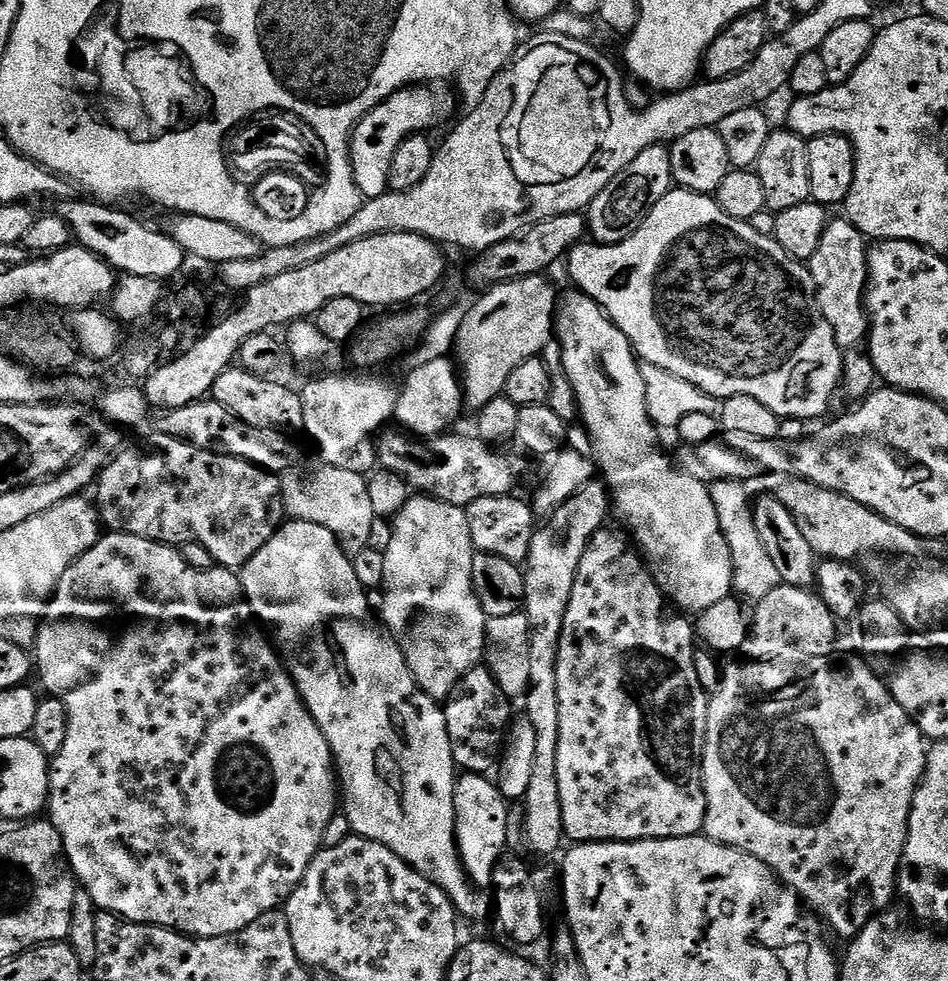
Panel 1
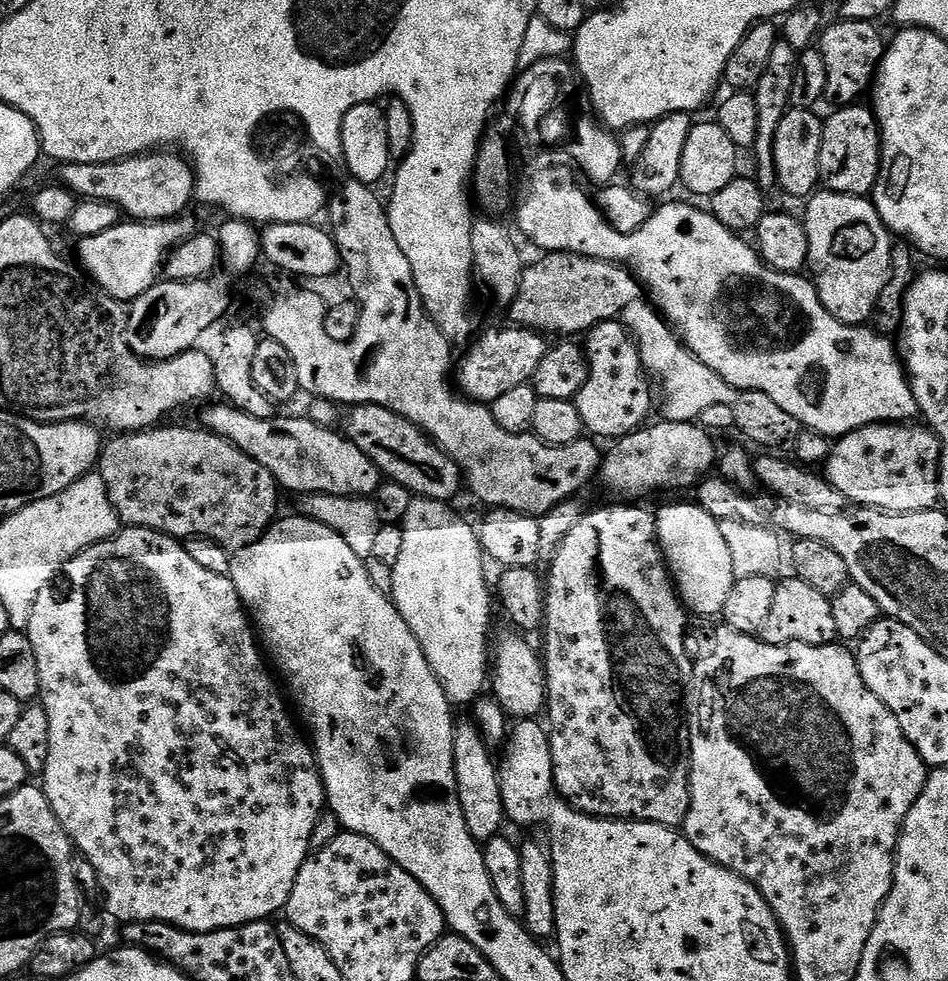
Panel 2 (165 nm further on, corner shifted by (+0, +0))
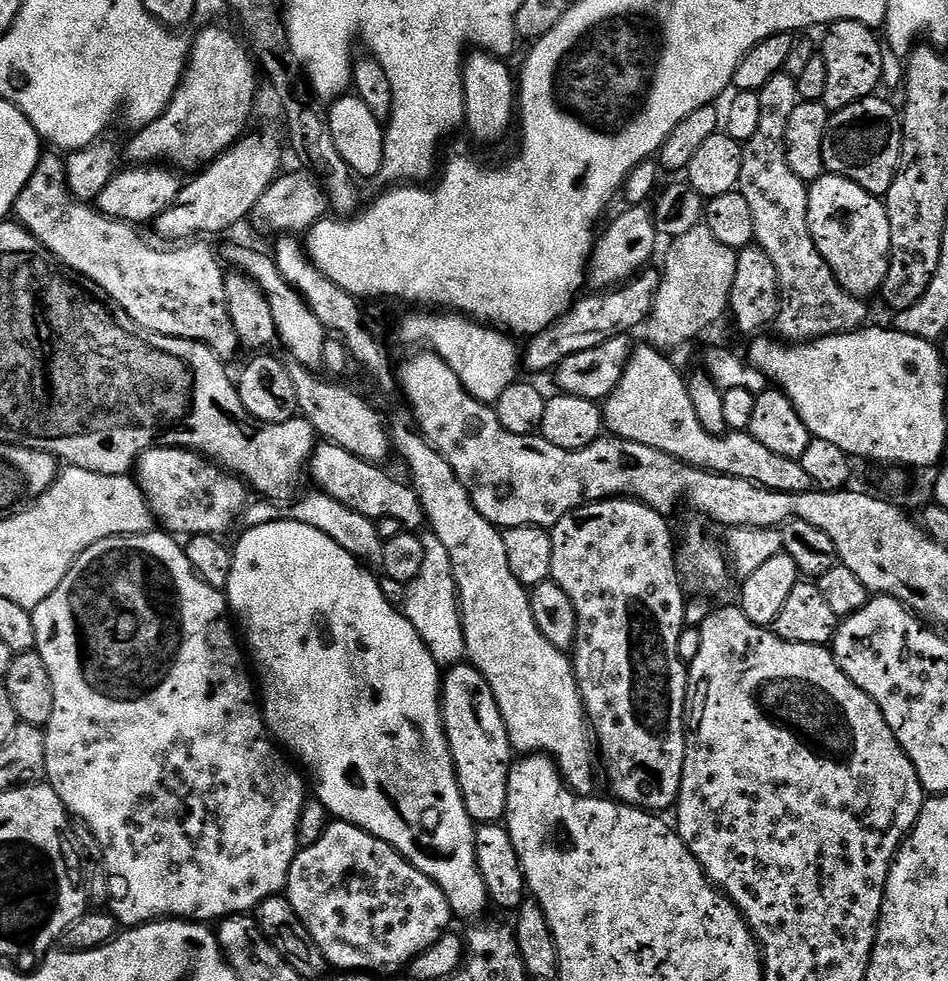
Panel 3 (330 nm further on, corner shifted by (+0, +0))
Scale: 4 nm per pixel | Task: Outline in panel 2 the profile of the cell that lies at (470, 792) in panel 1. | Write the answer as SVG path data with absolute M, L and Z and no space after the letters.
M457 723L454 738L454 774L456 775L456 797L460 799L462 814L470 834L478 842L487 842L501 835L503 824L506 824L504 803L500 793L500 773L497 761L492 761L490 745L475 723Z

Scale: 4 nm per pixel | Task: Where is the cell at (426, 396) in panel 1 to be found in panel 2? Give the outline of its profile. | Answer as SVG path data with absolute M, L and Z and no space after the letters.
M507 326L508 328L492 328L489 332L484 332L480 336L480 341L469 350L464 356L464 361L459 361L458 367L454 372L454 380L458 385L459 395L465 400L474 403L490 406L506 390L514 390L514 386L522 386L531 381L534 370L538 370L538 362L550 347L549 341L539 332L533 332L531 328L521 328L519 326Z

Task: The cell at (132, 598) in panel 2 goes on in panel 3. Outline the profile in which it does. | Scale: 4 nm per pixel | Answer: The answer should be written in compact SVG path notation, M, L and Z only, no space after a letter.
M163 530L143 532L137 536L111 536L105 540L98 541L72 563L70 570L62 578L58 590L54 590L54 594L47 596L35 611L32 612L32 621L34 622L34 634L36 635L35 651L40 653L42 662L46 662L46 670L50 670L50 682L54 682L54 714L50 714L50 722L44 728L44 737L46 738L46 770L44 775L46 783L49 788L54 790L54 794L58 794L58 798L64 803L64 807L68 809L69 813L75 819L77 816L80 819L79 823L83 827L89 828L94 834L94 838L100 847L100 852L104 855L104 867L107 868L109 877L113 881L121 880L124 883L124 888L128 893L121 900L113 899L110 904L110 911L116 917L117 925L123 926L125 929L139 928L141 924L150 924L153 920L163 920L165 918L190 920L193 922L219 922L230 916L251 913L266 898L281 895L288 887L290 866L294 862L298 851L296 842L298 838L298 818L302 814L302 806L306 799L304 780L284 761L285 753L277 747L273 737L265 729L264 713L261 705L258 703L258 692L254 687L253 677L250 675L250 672L250 677L248 677L248 672L244 669L244 660L246 664L245 653L242 651L242 648L242 653L240 653L240 648L236 645L236 636L232 633L233 621L230 619L230 609L225 593L221 589L207 584L192 569L190 558L186 558L181 541L175 535Z

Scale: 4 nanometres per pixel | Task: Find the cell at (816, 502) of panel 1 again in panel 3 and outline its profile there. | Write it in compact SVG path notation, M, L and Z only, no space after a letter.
M647 342L637 343L618 386L603 401L605 429L613 437L662 450L683 464L716 472L719 476L742 478L757 488L786 494L813 491L810 474L802 470L799 460L774 454L774 450L762 446L762 442L758 442L758 438L748 431L729 430L722 436L709 434L702 422L698 422L698 414L694 414L687 379L683 375L680 377L680 374L681 369L663 351Z

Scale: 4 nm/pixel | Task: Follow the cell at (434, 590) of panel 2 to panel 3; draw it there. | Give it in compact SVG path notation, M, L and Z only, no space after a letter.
M425 535L423 542L424 557L421 570L416 579L407 585L402 611L414 626L414 630L418 630L426 650L430 650L437 664L441 666L459 664L466 656L466 638L450 554L446 554L446 546L442 546L442 542L438 542L438 538L434 535Z

